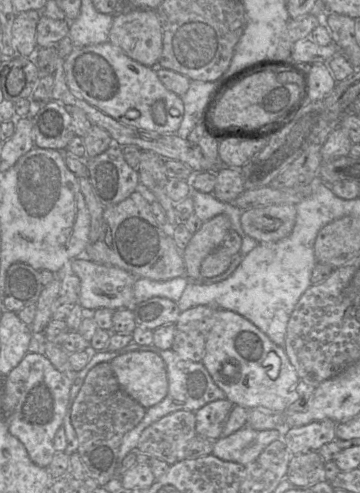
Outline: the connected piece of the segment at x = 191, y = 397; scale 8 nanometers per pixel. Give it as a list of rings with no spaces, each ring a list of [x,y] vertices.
[[[156,347],[156,354],[158,354],[166,364],[168,392],[166,397],[160,403],[147,408],[142,421],[125,434],[117,458],[115,477],[120,475],[121,464],[125,456],[132,451],[137,451],[137,443],[141,433],[152,423],[179,410],[196,412],[198,409],[212,401],[226,399],[225,393],[214,383],[202,362],[192,362],[183,359],[171,348],[168,350],[161,350]]]

